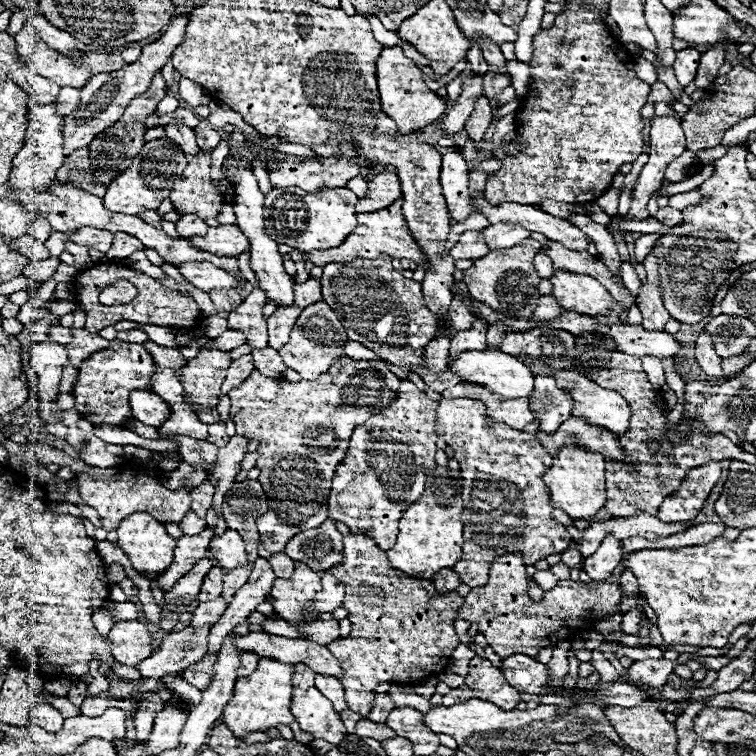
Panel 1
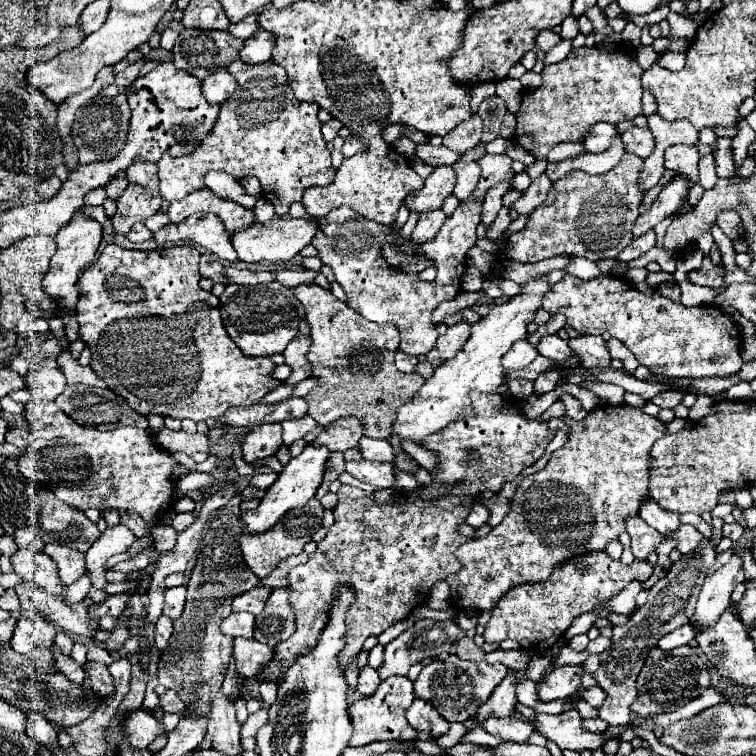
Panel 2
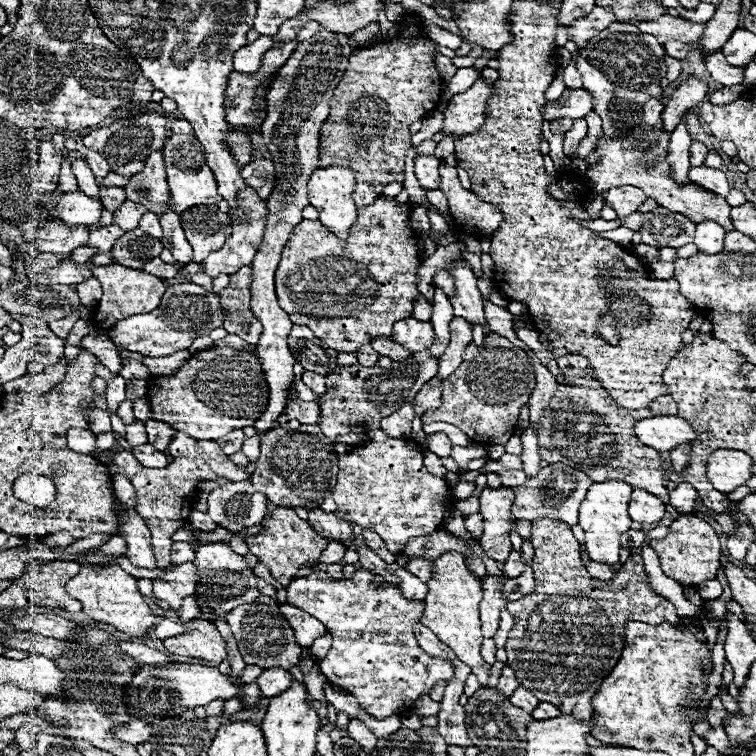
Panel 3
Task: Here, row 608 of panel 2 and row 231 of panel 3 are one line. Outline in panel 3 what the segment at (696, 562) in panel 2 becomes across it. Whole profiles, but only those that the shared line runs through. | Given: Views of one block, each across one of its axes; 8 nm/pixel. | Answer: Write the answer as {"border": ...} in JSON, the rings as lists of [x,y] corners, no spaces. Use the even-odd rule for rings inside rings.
{"border":[[[656,206],[652,212],[644,214],[638,232],[642,234],[642,244],[654,248],[680,248],[692,242],[694,230],[696,224],[682,218],[682,214],[672,214],[670,210]]]}

